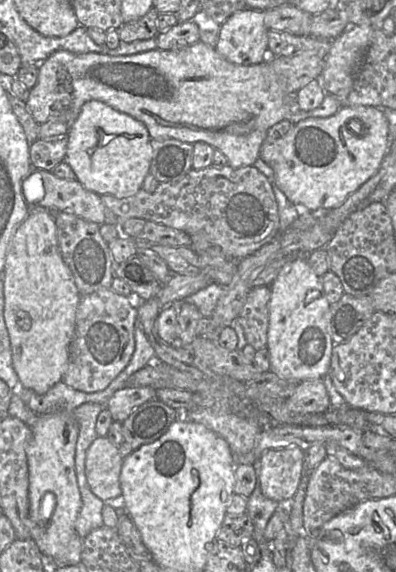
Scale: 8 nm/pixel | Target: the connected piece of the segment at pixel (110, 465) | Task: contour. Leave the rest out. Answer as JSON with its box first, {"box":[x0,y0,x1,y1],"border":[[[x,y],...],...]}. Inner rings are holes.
{"box":[86,436,124,510],"border":[[[98,436],[86,455],[86,473],[94,494],[123,510],[120,475],[124,463],[119,446],[107,436]]]}

